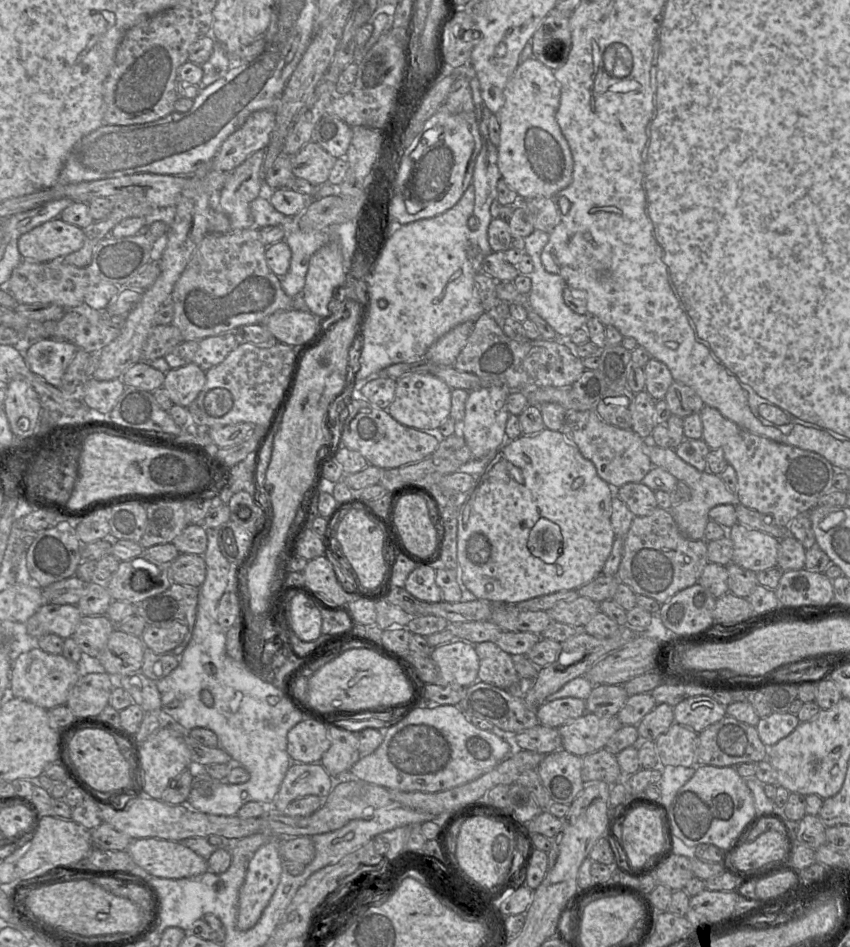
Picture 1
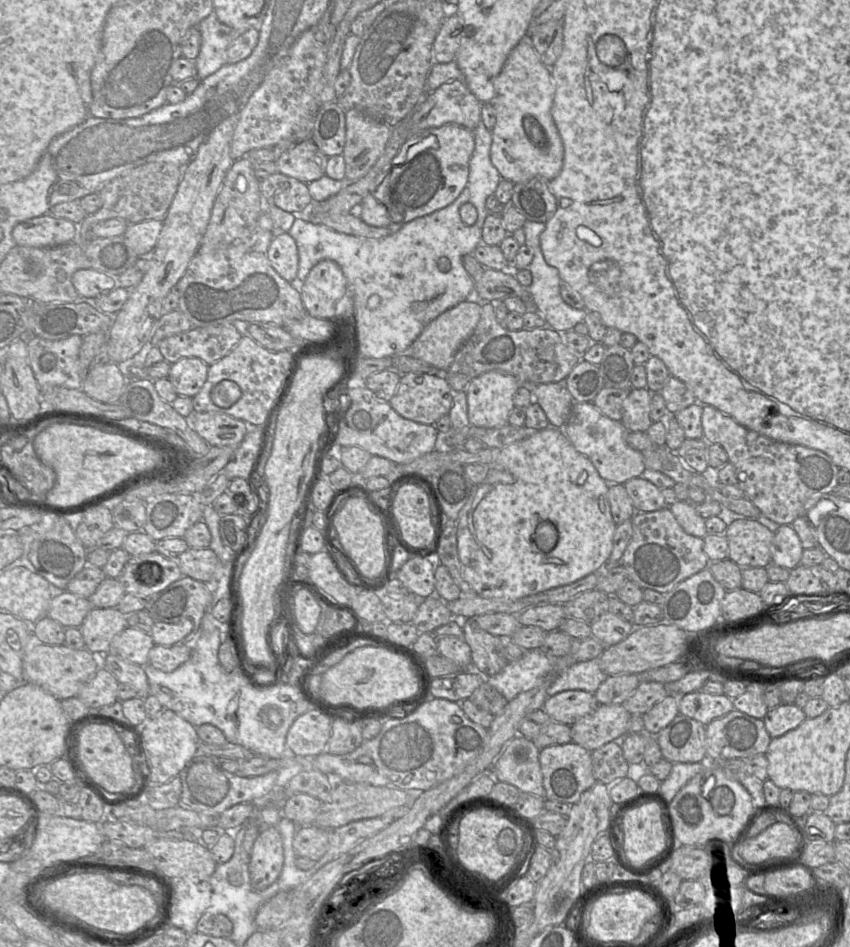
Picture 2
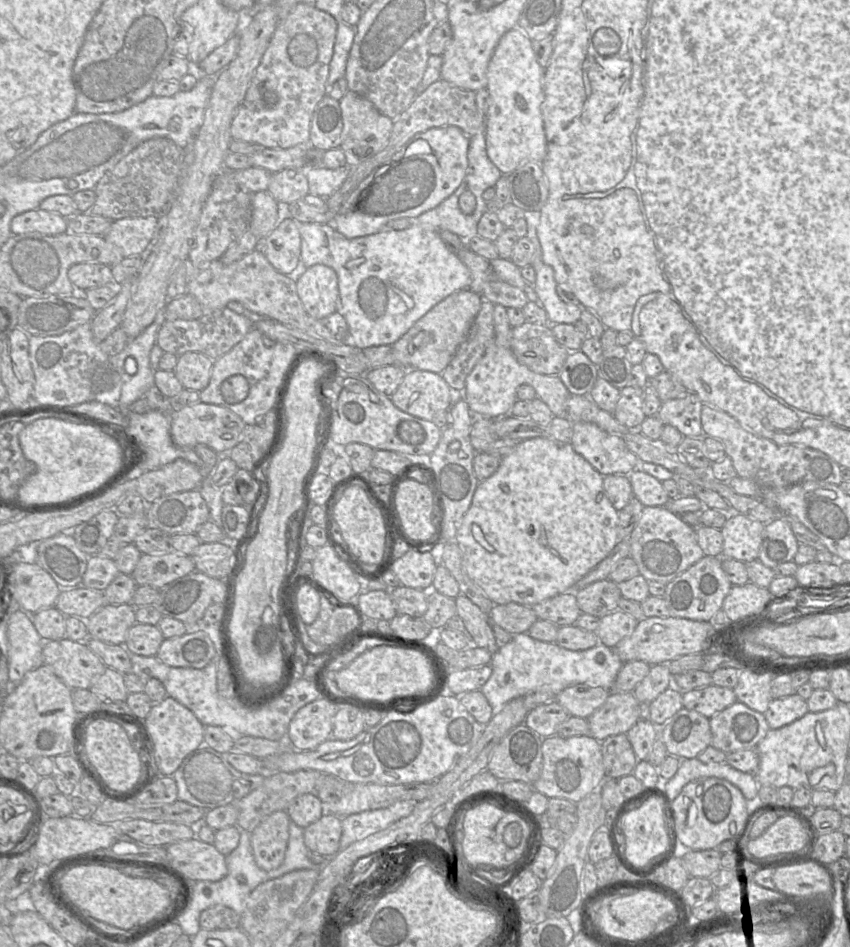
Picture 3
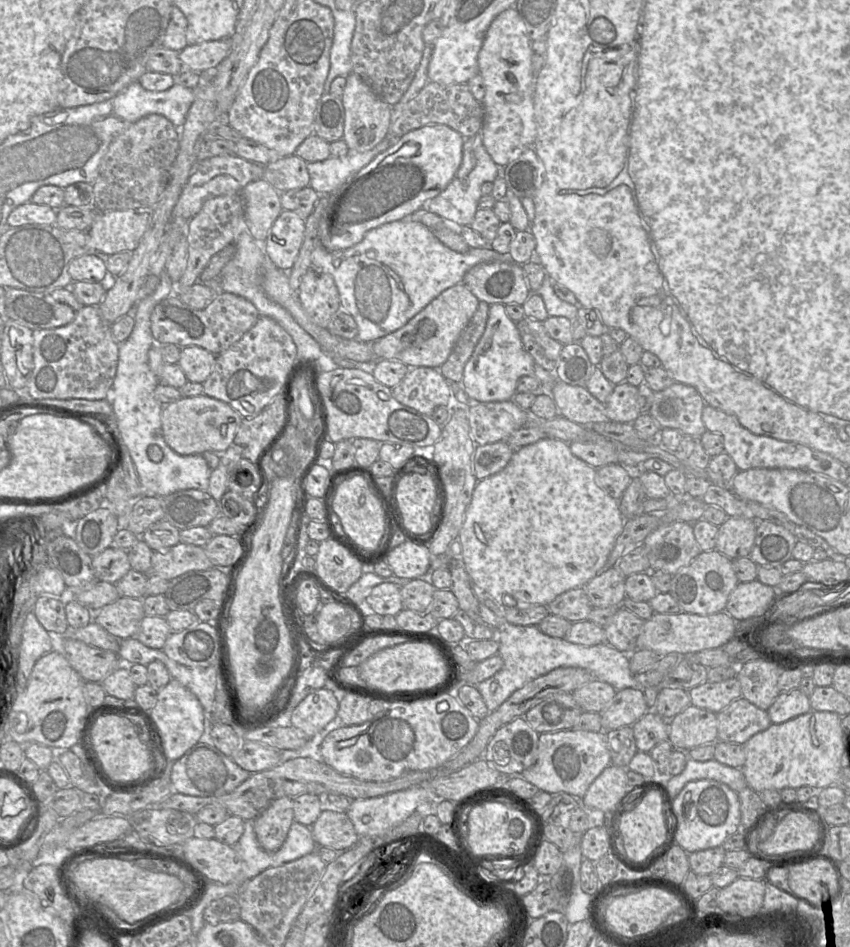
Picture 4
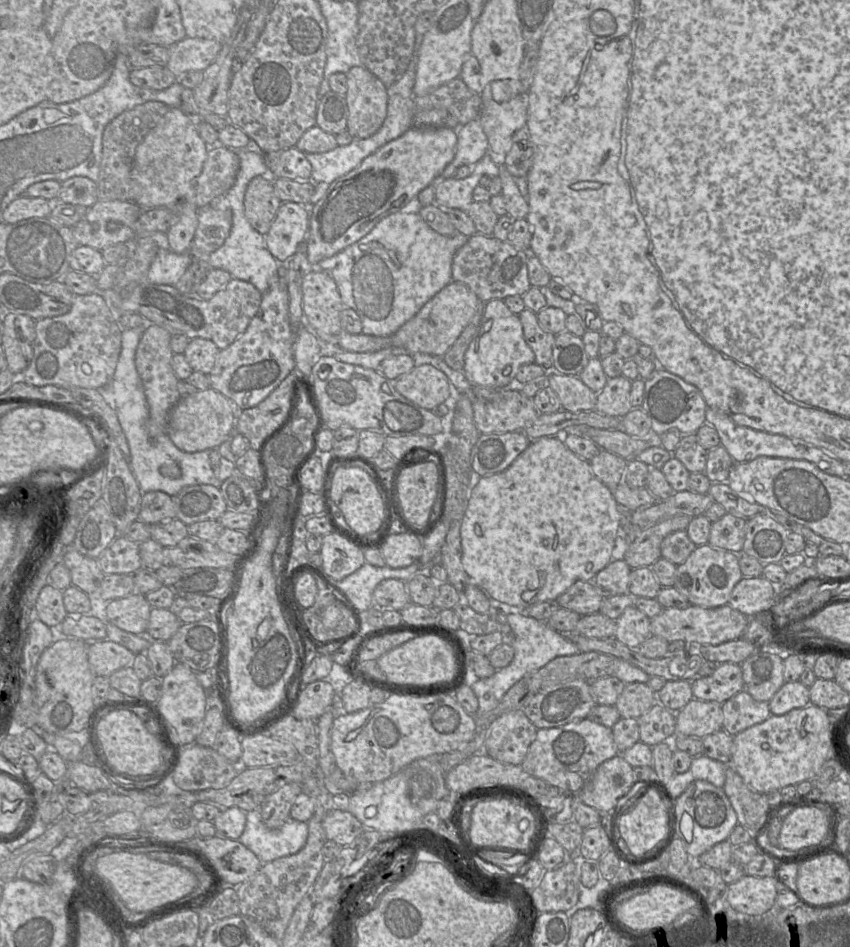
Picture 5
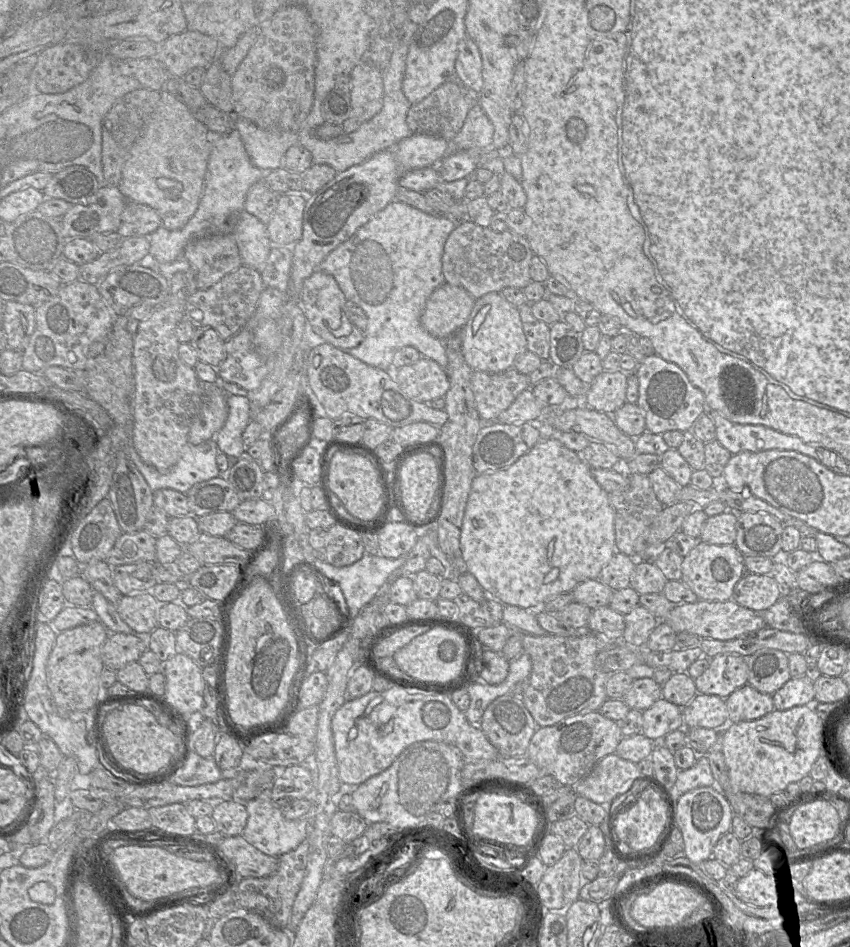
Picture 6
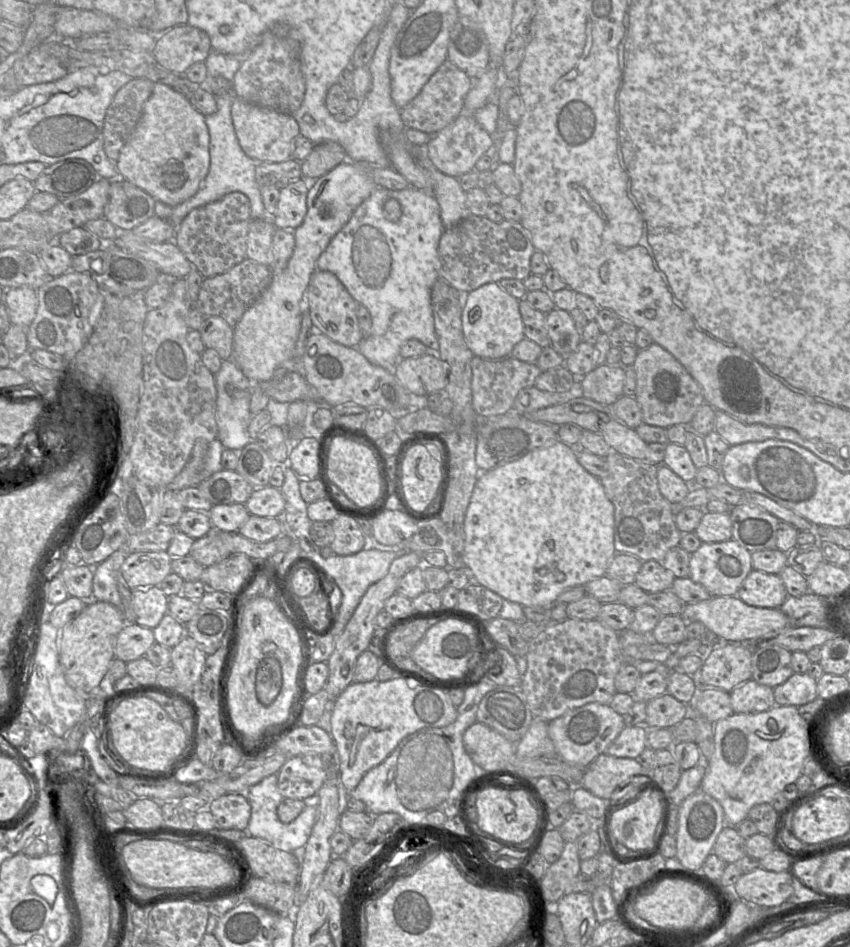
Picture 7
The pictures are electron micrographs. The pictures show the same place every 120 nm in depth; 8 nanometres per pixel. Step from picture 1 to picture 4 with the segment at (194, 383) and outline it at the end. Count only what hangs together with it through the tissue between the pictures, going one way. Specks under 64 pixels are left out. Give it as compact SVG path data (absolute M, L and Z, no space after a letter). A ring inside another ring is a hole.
M187 346L181 349L178 365L190 382L204 383L210 376L216 355L198 347Z

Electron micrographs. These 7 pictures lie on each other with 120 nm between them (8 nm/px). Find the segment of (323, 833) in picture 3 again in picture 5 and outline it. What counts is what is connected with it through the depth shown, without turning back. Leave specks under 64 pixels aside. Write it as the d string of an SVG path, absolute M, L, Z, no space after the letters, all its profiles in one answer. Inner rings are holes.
M342 810L328 811L323 820L323 829L326 840L332 840L342 847L352 843L364 831L355 816Z

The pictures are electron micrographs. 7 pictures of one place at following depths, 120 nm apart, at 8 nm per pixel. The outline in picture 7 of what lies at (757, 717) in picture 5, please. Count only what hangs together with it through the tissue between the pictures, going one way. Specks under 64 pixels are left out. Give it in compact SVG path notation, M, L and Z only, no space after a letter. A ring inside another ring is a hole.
M749 679L730 692L730 702L734 713L752 713L768 710L775 706L772 687Z

